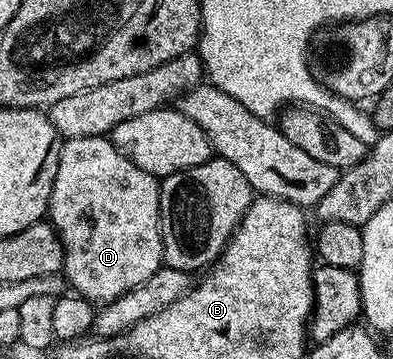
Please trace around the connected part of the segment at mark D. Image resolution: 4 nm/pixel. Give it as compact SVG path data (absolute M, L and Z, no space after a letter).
M108 136L71 137L61 145L47 217L65 248L63 276L76 296L85 297L98 306L107 305L127 291L147 283L155 271L163 268L160 190L158 178L127 159L127 155L114 147Z

